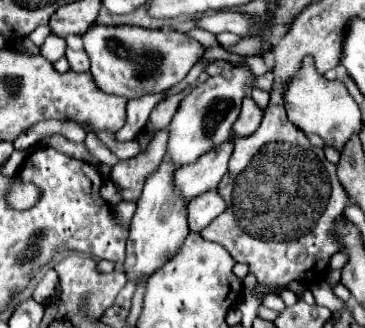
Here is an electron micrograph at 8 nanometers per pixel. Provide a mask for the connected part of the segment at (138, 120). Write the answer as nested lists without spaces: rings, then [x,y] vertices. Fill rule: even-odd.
[[[156,92],[156,96],[142,96],[142,98],[134,98],[128,102],[128,118],[126,118],[126,124],[122,130],[116,132],[116,140],[132,140],[136,136],[136,132],[140,132],[144,128],[144,124],[148,122],[150,118],[150,112],[152,108],[164,100],[166,92]]]

